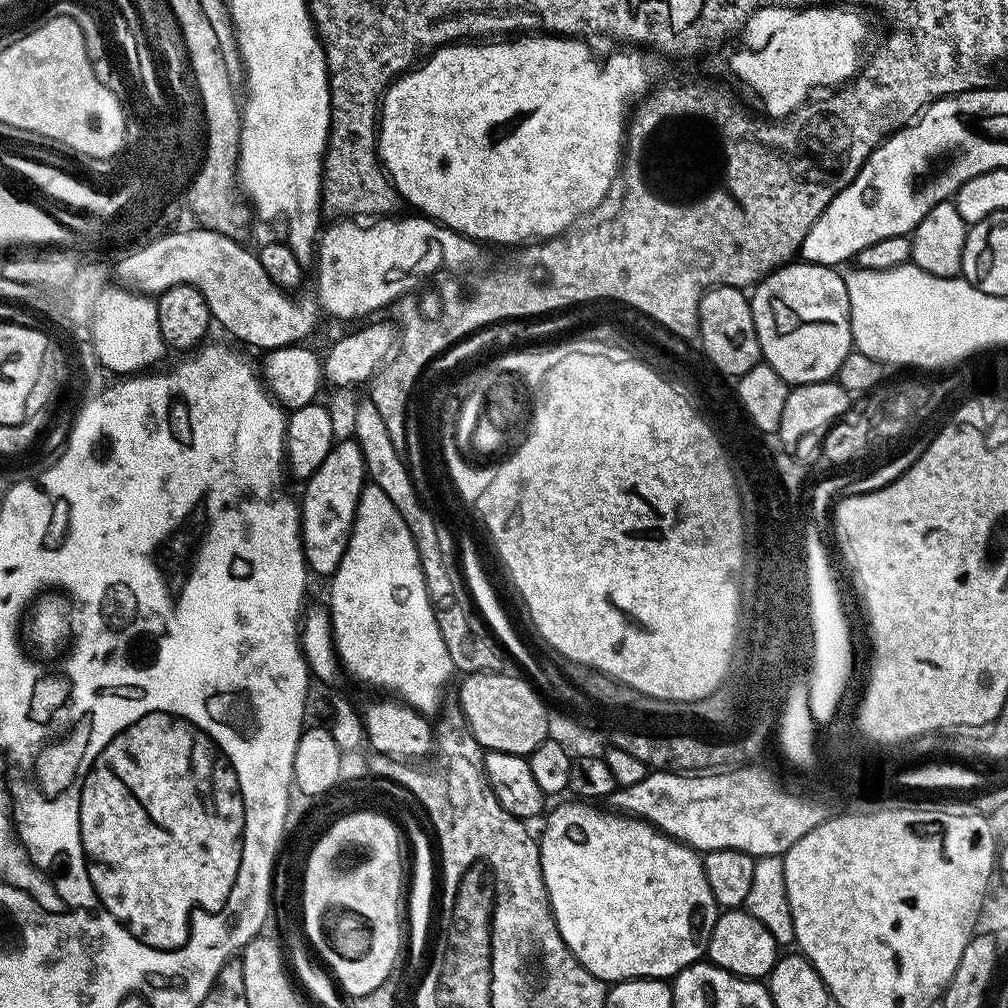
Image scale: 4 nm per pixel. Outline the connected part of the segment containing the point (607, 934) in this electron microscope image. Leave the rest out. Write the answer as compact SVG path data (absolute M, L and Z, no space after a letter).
M572 798L569 801L569 804L560 804L552 813L550 813L551 811L547 813L548 821L544 824L544 833L539 833L538 843L544 885L548 891L548 901L552 907L556 925L566 946L578 958L578 962L582 966L586 966L586 970L590 970L590 974L594 974L605 982L641 978L674 978L682 969L697 963L708 951L708 943L718 915L718 905L710 890L710 882L706 882L706 870L701 853L697 849L689 848L687 844L675 840L673 836L661 832L646 820L637 820L635 816L626 816L615 810L609 810L607 807L585 802L580 798Z

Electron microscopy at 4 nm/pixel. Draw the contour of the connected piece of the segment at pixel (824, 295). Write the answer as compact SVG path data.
M789 262L765 276L751 293L754 330L758 334L763 363L771 366L790 386L833 379L838 366L842 366L842 358L853 351L850 298L844 276L838 273L836 268L821 264Z

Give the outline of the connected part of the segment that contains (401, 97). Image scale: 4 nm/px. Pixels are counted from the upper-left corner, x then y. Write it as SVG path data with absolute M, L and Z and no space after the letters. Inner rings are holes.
M520 34L515 38L504 38L501 44L488 42L457 42L437 48L431 56L415 67L396 77L388 86L378 109L378 155L384 171L388 173L396 188L397 197L413 204L417 213L423 214L439 224L445 224L463 236L488 244L520 244L550 240L553 236L565 235L579 216L592 212L608 196L616 175L622 168L622 157L626 152L626 125L630 109L652 91L652 60L647 51L628 50L616 52L603 64L592 53L584 38L573 38L568 34Z

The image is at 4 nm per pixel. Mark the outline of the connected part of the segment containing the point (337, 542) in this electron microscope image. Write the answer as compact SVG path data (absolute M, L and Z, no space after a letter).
M337 439L332 445L330 454L322 461L322 466L309 476L304 488L304 500L300 506L300 537L304 540L304 557L308 563L309 573L316 572L324 578L331 578L346 554L348 539L354 526L356 507L360 491L366 483L362 450L355 439Z

